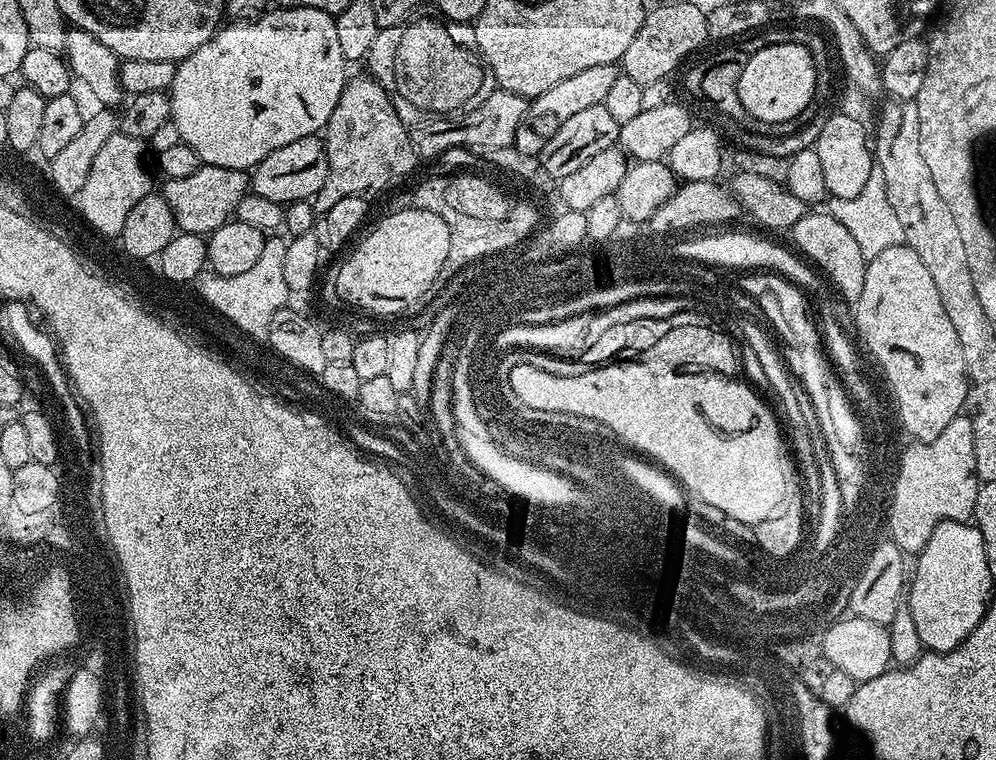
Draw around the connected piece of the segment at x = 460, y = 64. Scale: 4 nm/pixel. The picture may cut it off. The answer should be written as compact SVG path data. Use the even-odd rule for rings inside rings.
M443 18L416 19L380 29L380 33L374 38L374 46L366 57L369 68L367 71L379 80L401 109L416 107L422 115L428 116L424 118L452 118L474 110L488 97L490 91L490 69L480 55L475 27L471 23L459 24L456 20Z

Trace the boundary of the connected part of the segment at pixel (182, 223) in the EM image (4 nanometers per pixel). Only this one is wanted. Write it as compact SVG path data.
M201 163L200 168L187 178L165 179L163 183L162 195L172 207L177 229L181 233L189 232L202 237L207 237L218 230L218 226L233 219L236 207L250 191L250 176L247 171L206 163Z

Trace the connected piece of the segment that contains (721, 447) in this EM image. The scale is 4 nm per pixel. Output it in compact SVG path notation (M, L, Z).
M631 362L618 363L576 370L572 377L550 374L536 366L516 365L510 372L509 386L513 397L526 407L596 419L629 449L643 454L675 477L689 493L692 491L698 499L708 500L710 507L725 512L740 524L754 526L766 522L766 518L774 518L791 505L788 503L800 492L796 464L784 449L775 414L764 405L760 397L763 395L751 384L740 388L740 384L712 380L712 376L652 376L648 368L636 368Z

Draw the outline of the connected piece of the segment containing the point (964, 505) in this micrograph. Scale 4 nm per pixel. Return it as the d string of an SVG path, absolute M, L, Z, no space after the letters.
M961 414L938 434L938 438L912 442L901 451L901 472L898 474L896 509L890 514L890 526L896 532L896 541L905 544L911 554L918 554L926 546L934 526L944 520L973 519L980 480L976 476L976 432L971 418Z

